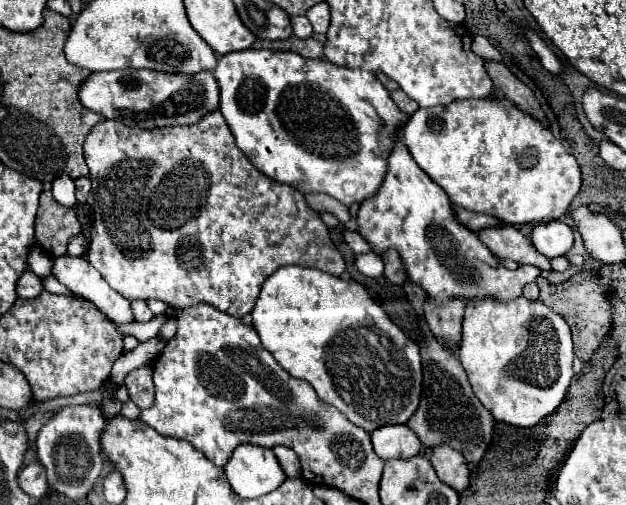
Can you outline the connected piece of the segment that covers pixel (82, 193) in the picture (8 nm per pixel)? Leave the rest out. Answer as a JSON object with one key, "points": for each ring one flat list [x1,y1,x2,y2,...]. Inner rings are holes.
{"points":[[77,178,75,186,77,186,77,202,83,204,87,200,89,190,91,190,91,180,89,178]]}

